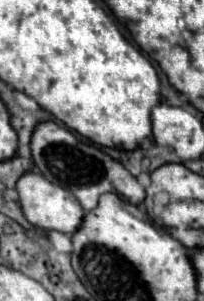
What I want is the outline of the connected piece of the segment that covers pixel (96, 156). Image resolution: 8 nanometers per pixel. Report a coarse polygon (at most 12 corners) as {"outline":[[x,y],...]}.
{"outline":[[55,121],[35,125],[35,169],[85,211],[145,189],[119,161]]}

